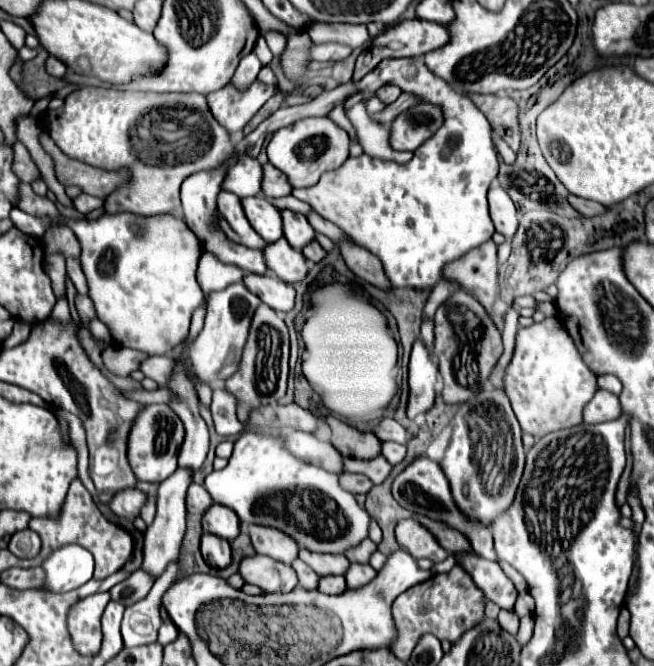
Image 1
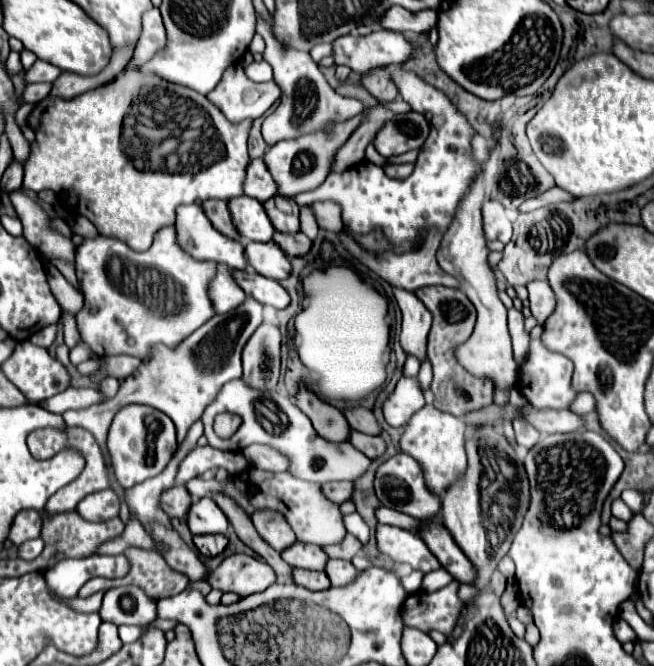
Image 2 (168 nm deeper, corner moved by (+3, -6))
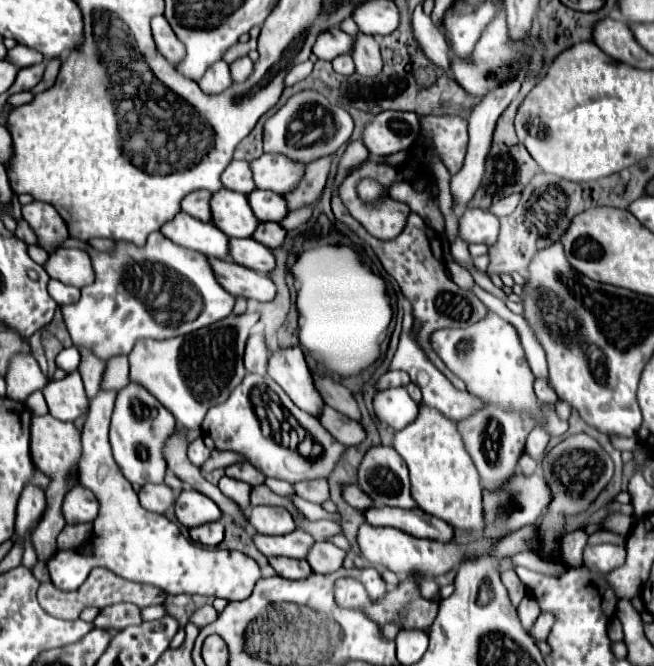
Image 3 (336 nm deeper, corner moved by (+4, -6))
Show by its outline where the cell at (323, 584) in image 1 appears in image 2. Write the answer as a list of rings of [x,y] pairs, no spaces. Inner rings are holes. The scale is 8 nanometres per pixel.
[[[292,570],[294,572],[294,582],[308,588],[308,590],[328,590],[330,580],[324,572],[312,572],[312,570]]]

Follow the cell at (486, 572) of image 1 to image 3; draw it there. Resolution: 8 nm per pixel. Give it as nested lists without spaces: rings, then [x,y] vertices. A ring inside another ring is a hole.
[[[371,506],[371,508],[363,510],[363,518],[371,526],[393,526],[393,528],[403,530],[417,538],[431,538],[431,540],[439,540],[439,542],[449,542],[453,538],[453,528],[447,522],[443,522],[419,508],[403,510],[403,508]]]

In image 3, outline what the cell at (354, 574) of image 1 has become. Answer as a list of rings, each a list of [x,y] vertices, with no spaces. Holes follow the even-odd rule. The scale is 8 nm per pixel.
[[[315,542],[307,554],[307,562],[313,572],[329,574],[341,568],[345,552],[329,542]]]

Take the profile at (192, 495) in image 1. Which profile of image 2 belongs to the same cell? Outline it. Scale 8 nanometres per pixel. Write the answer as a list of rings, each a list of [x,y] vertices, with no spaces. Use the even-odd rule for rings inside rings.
[[[174,486],[164,494],[164,510],[172,514],[172,518],[186,518],[192,506],[192,496],[188,494],[186,486]]]

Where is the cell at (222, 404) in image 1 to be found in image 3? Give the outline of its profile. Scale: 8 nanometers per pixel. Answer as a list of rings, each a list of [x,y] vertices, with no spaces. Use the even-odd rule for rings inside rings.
[[[247,374],[245,380],[241,382],[241,386],[237,386],[223,404],[213,406],[213,408],[207,412],[201,430],[203,430],[203,434],[209,434],[209,436],[213,438],[217,450],[237,452],[237,454],[241,454],[249,464],[253,464],[261,474],[273,476],[273,478],[279,478],[279,480],[285,480],[285,482],[291,482],[291,484],[301,482],[301,480],[325,478],[325,476],[333,470],[335,462],[341,458],[343,448],[345,448],[343,444],[335,442],[335,438],[331,438],[331,434],[327,434],[327,430],[319,424],[319,420],[317,420],[315,416],[311,416],[311,414],[303,412],[301,408],[297,408],[297,406],[291,402],[291,398],[289,398],[277,384],[273,384],[273,380],[269,380],[267,376],[257,376],[257,374]],[[261,384],[269,386],[269,388],[275,388],[275,392],[279,394],[281,404],[297,418],[297,422],[313,436],[313,440],[323,446],[323,454],[321,454],[321,456],[317,456],[315,460],[303,458],[299,452],[289,450],[289,448],[283,448],[283,446],[277,444],[275,440],[263,436],[261,426],[259,426],[259,420],[257,420],[257,414],[255,414],[255,408],[253,408],[253,404],[251,404],[251,390],[253,390],[255,386],[261,386]]]

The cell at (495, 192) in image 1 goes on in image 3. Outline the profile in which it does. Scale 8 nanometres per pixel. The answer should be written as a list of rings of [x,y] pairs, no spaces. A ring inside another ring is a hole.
[[[465,208],[459,216],[459,232],[457,236],[467,244],[495,244],[499,234],[499,218],[493,216],[489,210],[479,208]]]

